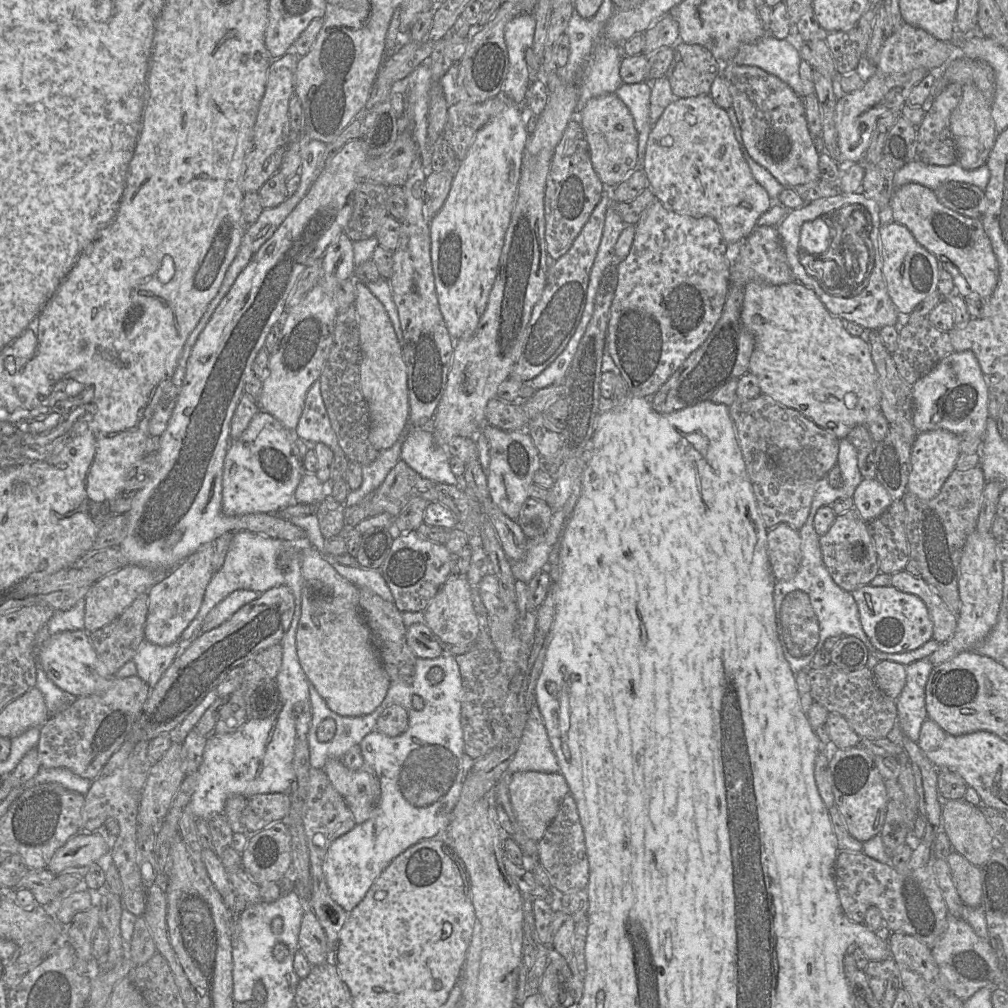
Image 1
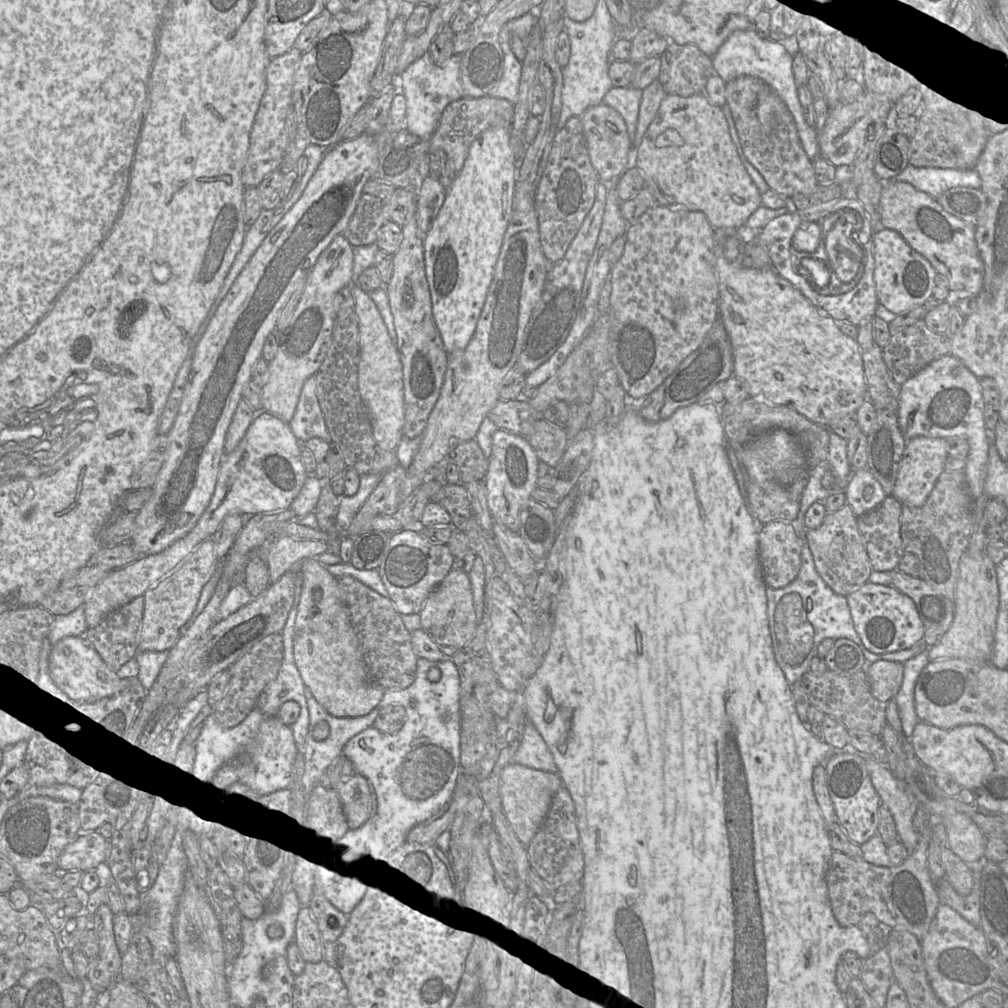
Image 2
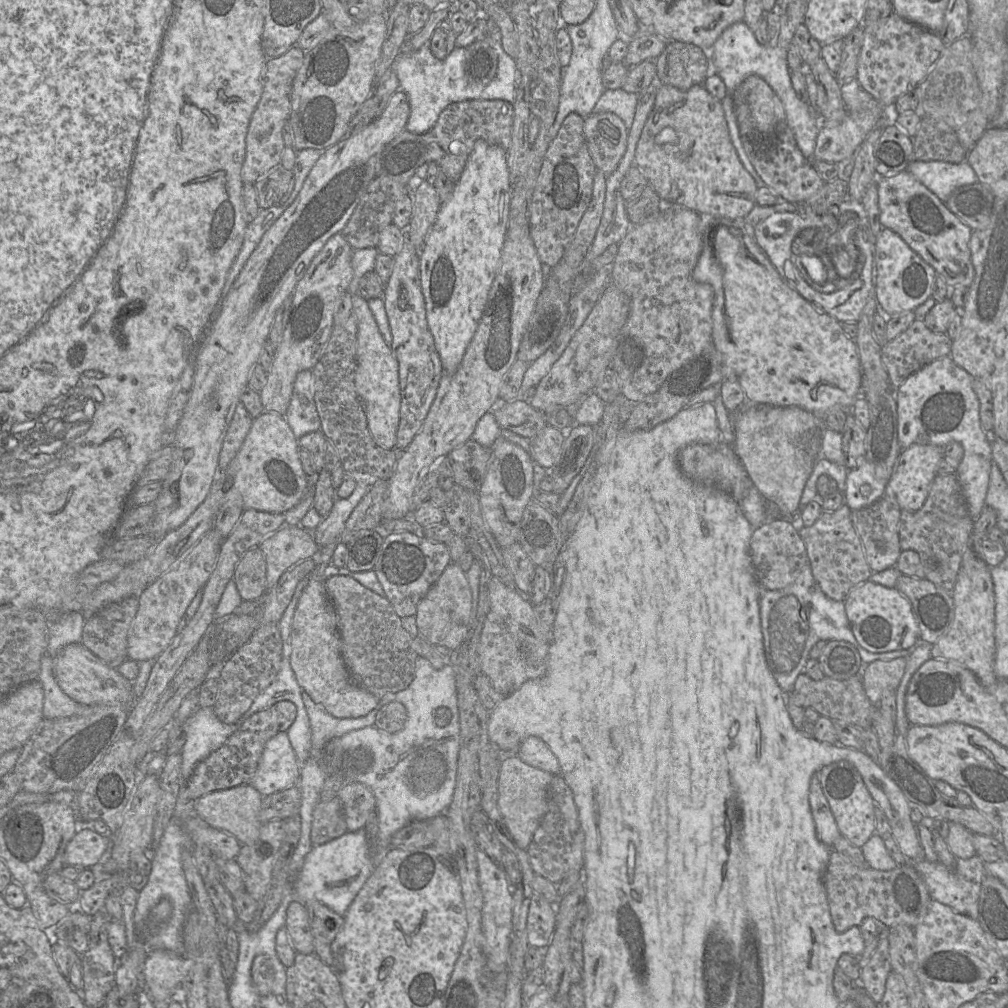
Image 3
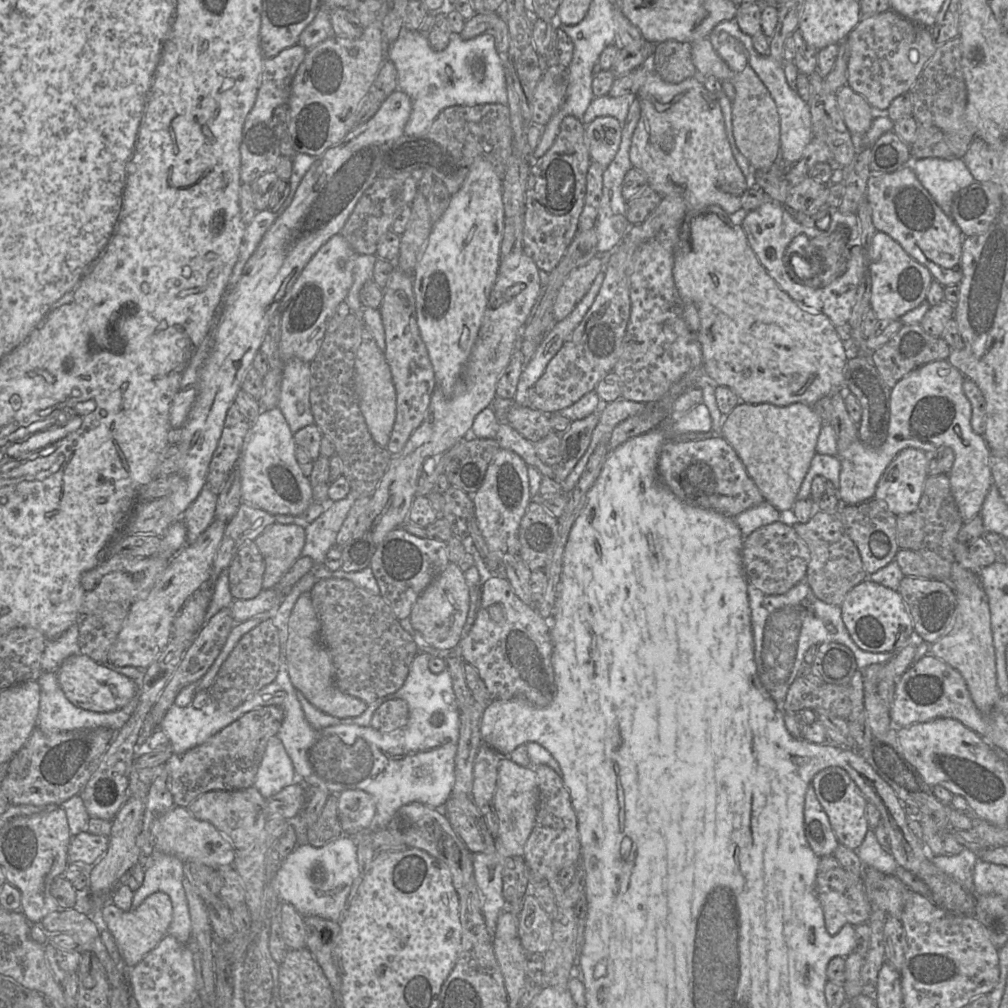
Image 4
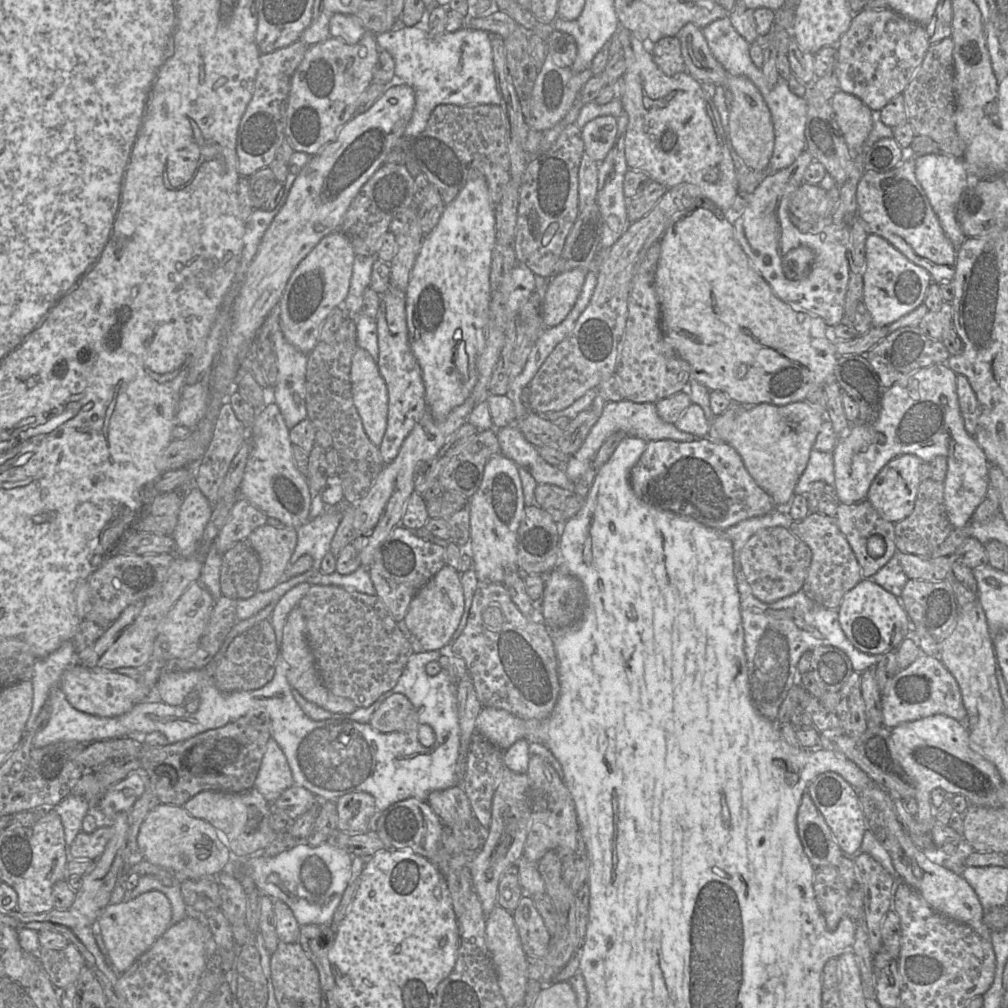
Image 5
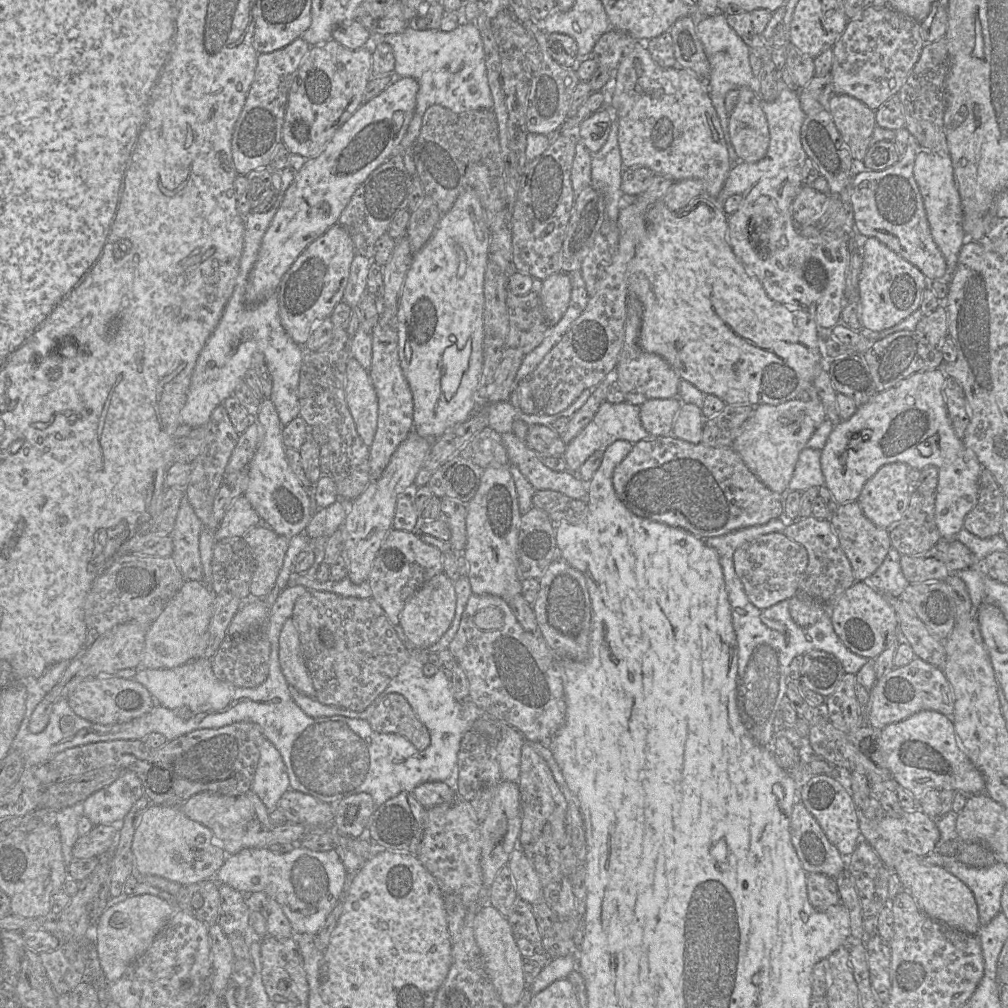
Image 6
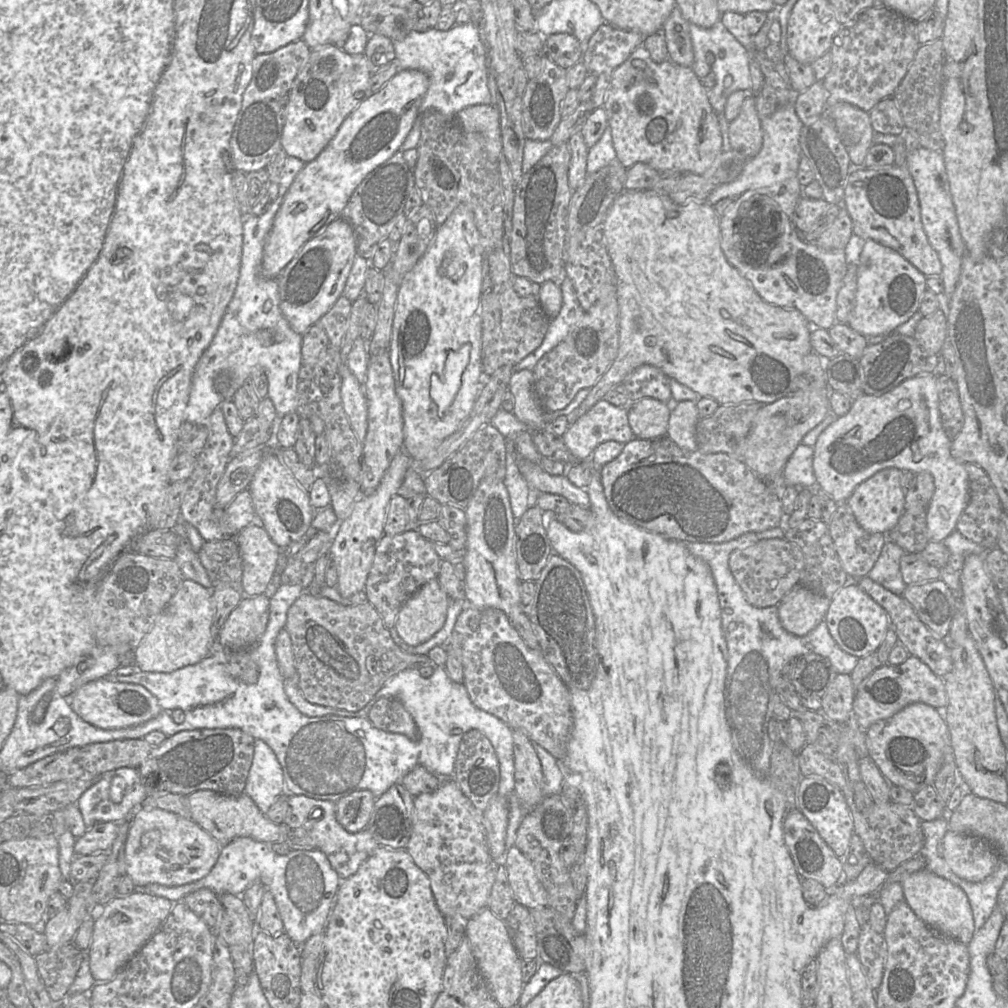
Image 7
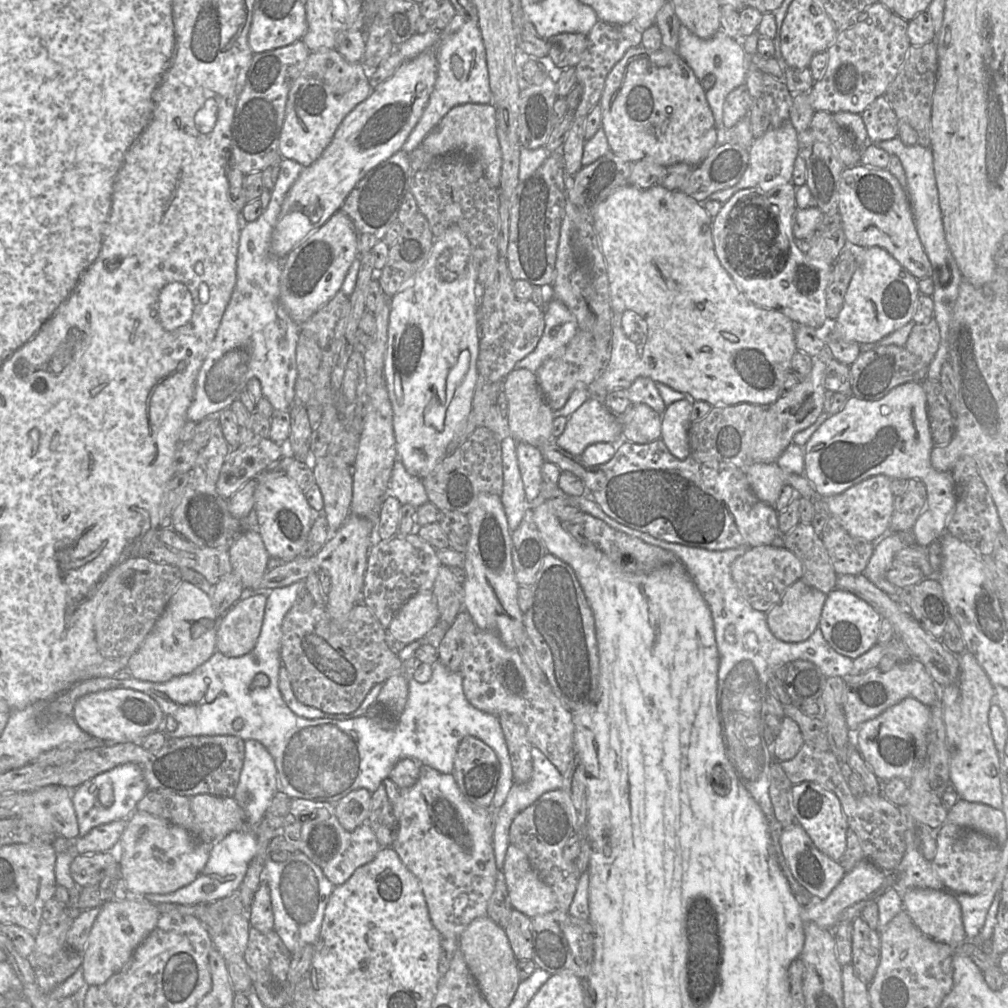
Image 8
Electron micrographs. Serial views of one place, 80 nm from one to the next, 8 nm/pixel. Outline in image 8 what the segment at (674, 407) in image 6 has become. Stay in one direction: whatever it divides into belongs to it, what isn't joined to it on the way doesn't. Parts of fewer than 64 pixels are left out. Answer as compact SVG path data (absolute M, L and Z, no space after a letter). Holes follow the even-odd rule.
M640 403L631 405L621 416L622 437L632 443L646 444L661 437L662 414Z

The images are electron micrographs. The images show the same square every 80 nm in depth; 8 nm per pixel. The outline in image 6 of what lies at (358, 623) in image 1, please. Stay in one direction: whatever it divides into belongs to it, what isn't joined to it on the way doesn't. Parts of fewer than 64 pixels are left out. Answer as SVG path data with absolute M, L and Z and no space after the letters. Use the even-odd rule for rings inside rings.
M291 617L284 622L279 634L278 657L288 684L314 698L315 689L302 656L299 633Z

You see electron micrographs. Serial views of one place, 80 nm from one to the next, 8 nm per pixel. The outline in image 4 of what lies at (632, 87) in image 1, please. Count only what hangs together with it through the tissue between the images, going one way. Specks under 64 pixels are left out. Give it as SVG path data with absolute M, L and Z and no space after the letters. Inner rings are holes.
M608 94L601 97L594 97L588 106L581 121L584 125L601 116L612 116L623 124L627 118L630 105L636 99L635 94L611 97Z

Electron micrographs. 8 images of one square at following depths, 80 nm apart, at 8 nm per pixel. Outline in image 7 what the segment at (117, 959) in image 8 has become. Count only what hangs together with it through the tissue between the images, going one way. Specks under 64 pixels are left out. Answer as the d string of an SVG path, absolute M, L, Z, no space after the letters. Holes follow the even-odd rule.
M132 893L126 897L116 897L99 909L95 915L92 941L86 950L96 983L109 982L116 976L161 927L174 903L177 902L154 895Z

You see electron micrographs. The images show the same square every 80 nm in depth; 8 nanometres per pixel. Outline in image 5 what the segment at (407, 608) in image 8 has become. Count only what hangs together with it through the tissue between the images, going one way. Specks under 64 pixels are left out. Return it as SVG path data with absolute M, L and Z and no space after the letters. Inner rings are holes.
M448 565L438 571L412 598L404 622L425 651L440 650L449 645L464 611L460 574Z

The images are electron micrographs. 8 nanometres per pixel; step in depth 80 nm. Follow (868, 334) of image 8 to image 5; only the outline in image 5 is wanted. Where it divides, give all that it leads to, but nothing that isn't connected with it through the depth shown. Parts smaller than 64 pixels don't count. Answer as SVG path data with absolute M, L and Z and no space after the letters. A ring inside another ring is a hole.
M869 234L865 243L863 304L869 311L873 327L888 326L919 307L933 282L923 267L910 261L883 237Z

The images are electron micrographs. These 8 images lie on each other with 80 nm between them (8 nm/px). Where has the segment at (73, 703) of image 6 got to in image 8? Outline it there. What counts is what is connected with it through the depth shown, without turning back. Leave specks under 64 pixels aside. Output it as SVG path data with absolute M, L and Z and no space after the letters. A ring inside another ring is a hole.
M117 688L89 693L79 698L74 704L73 718L78 726L92 737L111 743L142 743L151 733L156 732L165 714L159 704L149 695L130 688Z

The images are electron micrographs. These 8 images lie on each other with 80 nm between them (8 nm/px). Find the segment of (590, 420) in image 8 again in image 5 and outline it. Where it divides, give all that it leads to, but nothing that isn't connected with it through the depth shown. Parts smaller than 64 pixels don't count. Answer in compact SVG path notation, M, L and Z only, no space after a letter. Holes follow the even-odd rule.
M625 399L618 402L607 402L599 419L591 428L579 450L567 459L565 473L568 478L576 482L591 466L595 454L603 443L613 433L618 431L624 431L628 437L637 437L646 441L673 440L677 442L691 442L696 439L702 439L678 430L675 424L663 421L657 413L655 403L634 403Z

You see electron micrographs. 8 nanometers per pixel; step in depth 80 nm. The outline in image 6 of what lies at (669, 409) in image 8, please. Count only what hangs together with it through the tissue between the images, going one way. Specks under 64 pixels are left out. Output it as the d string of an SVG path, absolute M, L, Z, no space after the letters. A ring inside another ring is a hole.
M682 403L676 415L671 435L692 444L701 442L705 422L701 409L695 404Z

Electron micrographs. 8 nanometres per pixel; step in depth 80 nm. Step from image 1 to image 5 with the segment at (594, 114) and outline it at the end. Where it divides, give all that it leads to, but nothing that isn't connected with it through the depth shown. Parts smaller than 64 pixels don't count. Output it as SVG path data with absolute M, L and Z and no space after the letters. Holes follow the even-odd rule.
M612 115L596 117L582 128L585 152L596 162L602 162L617 137L617 118Z

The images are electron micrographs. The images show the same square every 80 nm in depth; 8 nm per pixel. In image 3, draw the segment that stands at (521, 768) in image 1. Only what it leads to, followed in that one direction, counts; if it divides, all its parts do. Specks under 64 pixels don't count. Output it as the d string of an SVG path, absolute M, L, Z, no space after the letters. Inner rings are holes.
M536 736L527 737L519 746L517 756L527 765L560 775L561 768L548 745Z

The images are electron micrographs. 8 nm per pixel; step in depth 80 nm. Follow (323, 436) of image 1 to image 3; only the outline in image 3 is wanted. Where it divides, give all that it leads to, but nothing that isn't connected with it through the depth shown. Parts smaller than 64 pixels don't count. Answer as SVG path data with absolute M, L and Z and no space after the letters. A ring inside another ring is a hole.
M311 370L297 374L293 385L293 395L285 418L297 439L316 431L321 431L321 421L315 400L315 379Z

